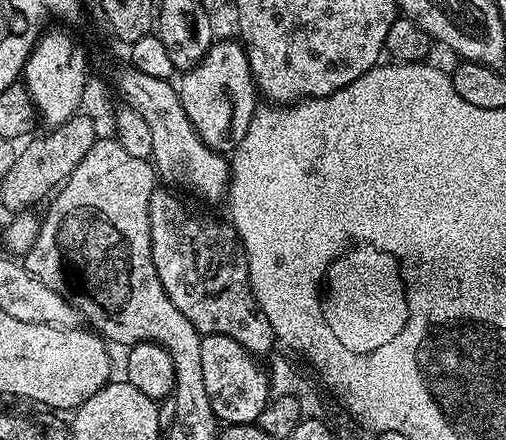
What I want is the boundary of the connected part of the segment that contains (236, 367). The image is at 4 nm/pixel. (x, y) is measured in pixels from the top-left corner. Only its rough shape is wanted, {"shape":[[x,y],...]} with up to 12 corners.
{"shape":[[231,336],[202,337],[203,385],[222,423],[256,422],[266,367]]}

